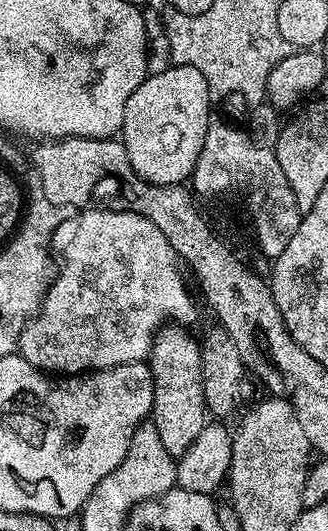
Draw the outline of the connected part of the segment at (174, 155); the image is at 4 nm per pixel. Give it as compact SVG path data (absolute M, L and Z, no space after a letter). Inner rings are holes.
M171 64L170 69L162 69L159 73L151 72L132 91L132 99L128 99L128 107L124 107L124 119L120 130L122 146L128 151L128 159L136 171L148 183L153 185L181 185L191 180L194 168L198 165L198 156L204 147L204 139L208 127L212 124L210 117L210 101L212 94L204 75L191 65Z

